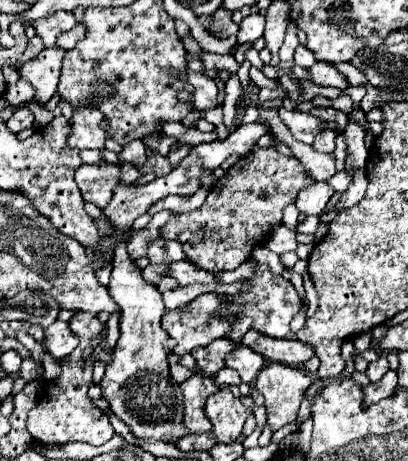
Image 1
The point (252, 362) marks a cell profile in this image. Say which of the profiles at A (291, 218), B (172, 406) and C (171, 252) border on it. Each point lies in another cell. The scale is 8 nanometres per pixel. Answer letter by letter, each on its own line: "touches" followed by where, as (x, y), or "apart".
A: apart
B: apart
C: apart

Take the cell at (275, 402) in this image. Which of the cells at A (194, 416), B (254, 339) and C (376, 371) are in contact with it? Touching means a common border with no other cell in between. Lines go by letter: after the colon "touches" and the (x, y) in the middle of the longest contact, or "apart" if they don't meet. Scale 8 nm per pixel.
A: apart
B: touches (284, 363)
C: apart

